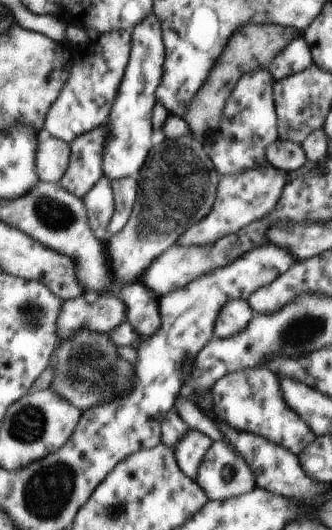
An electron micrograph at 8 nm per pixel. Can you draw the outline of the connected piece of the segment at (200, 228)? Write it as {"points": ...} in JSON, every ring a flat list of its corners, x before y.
{"points":[[266,161,266,165,256,167,256,169,248,169,248,171,236,175,221,176,216,201,214,201,210,213,200,223,196,223,186,233,182,233,177,239,177,244,182,247,212,245,214,241,218,241,224,235,236,233,242,229,242,226,258,221,260,217,264,217,278,205,286,180,287,174,268,161]]}

